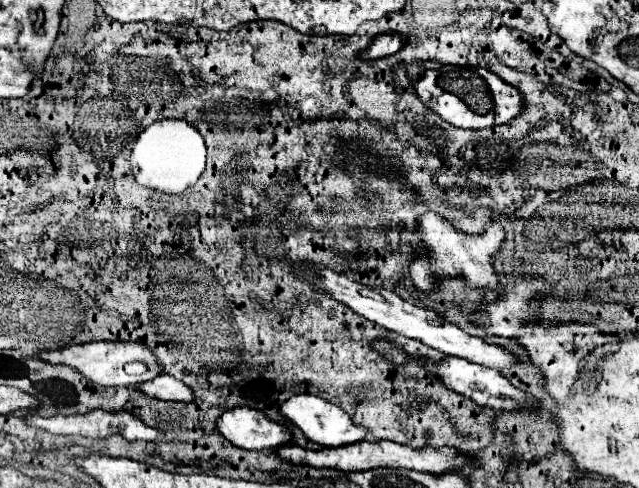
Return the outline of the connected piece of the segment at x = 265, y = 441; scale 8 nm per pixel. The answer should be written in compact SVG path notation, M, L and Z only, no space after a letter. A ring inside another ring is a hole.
M236 407L226 411L216 429L236 447L242 449L280 449L292 445L292 433L286 425L260 415L258 409Z

